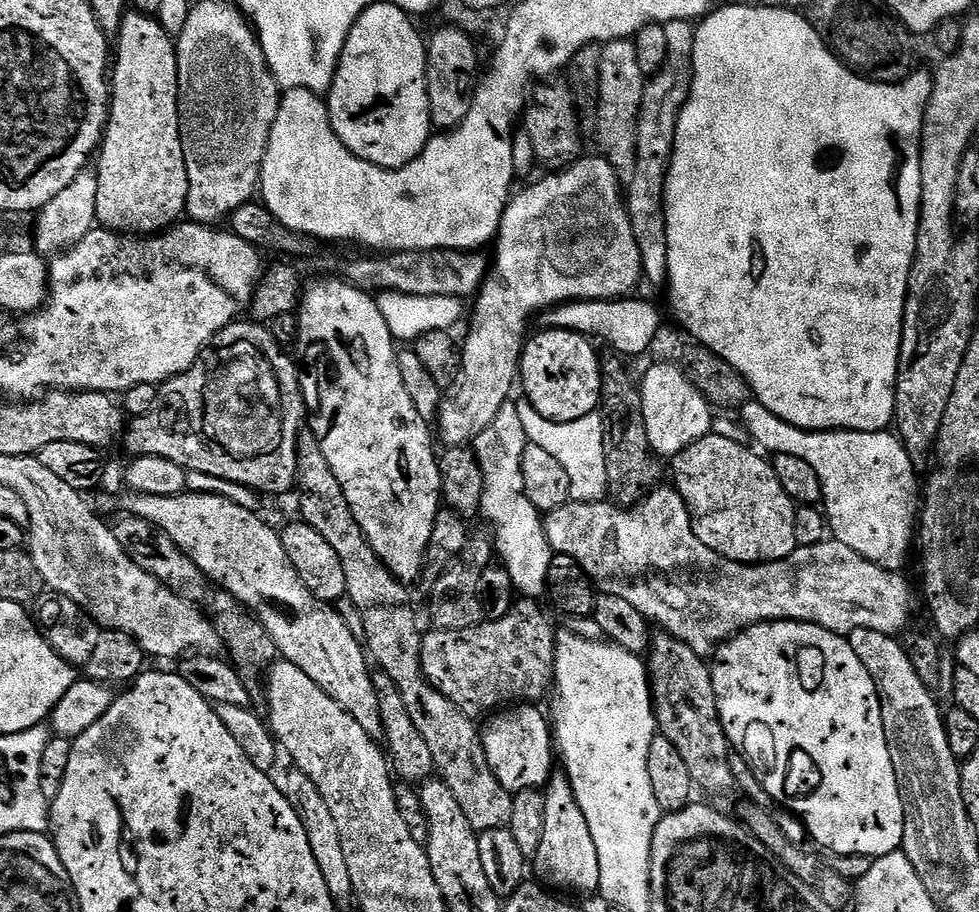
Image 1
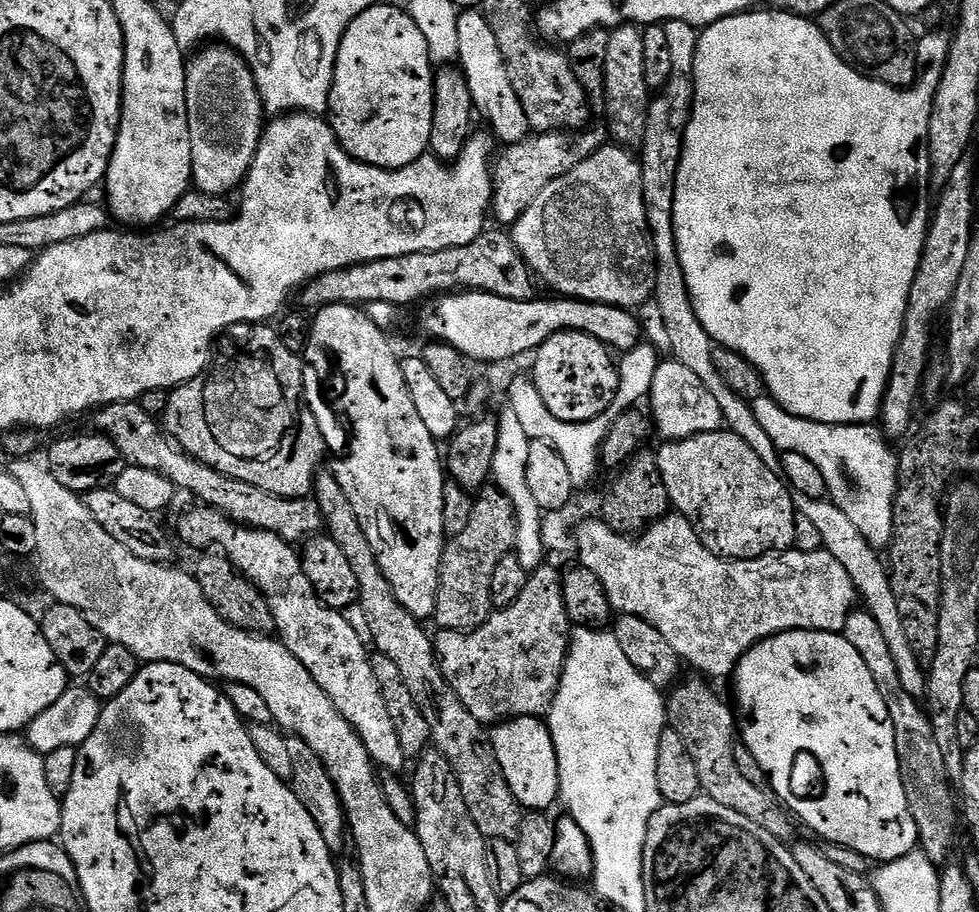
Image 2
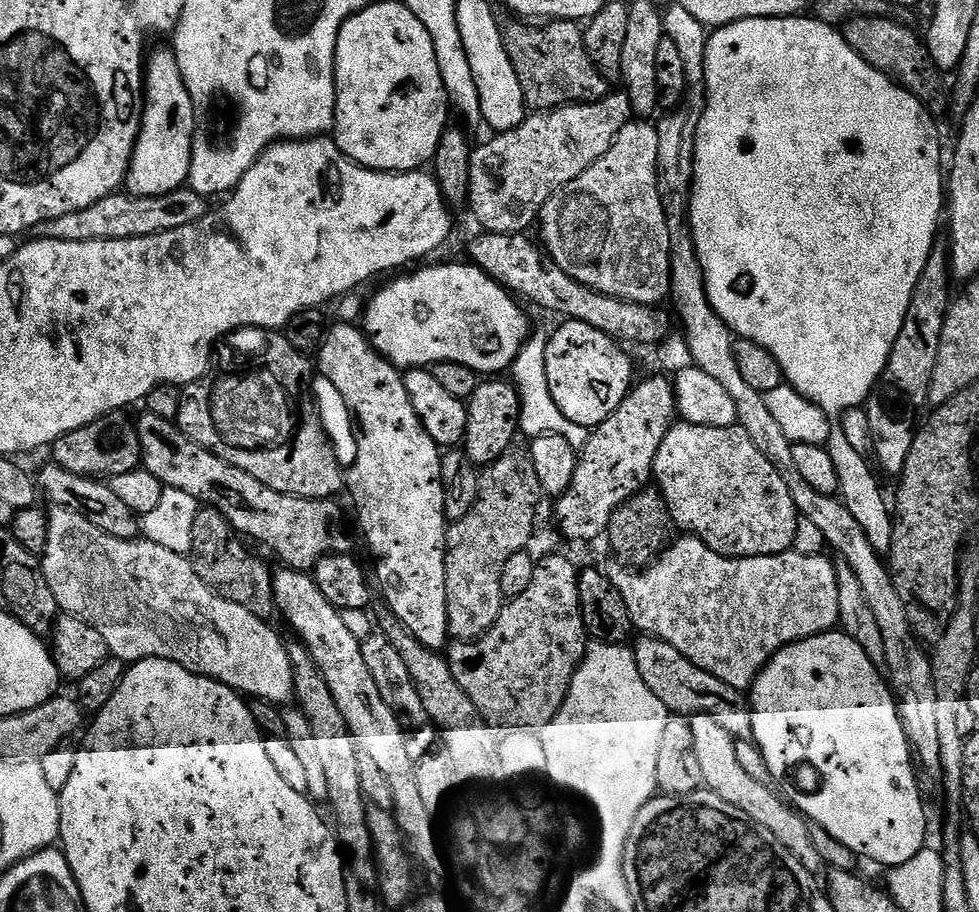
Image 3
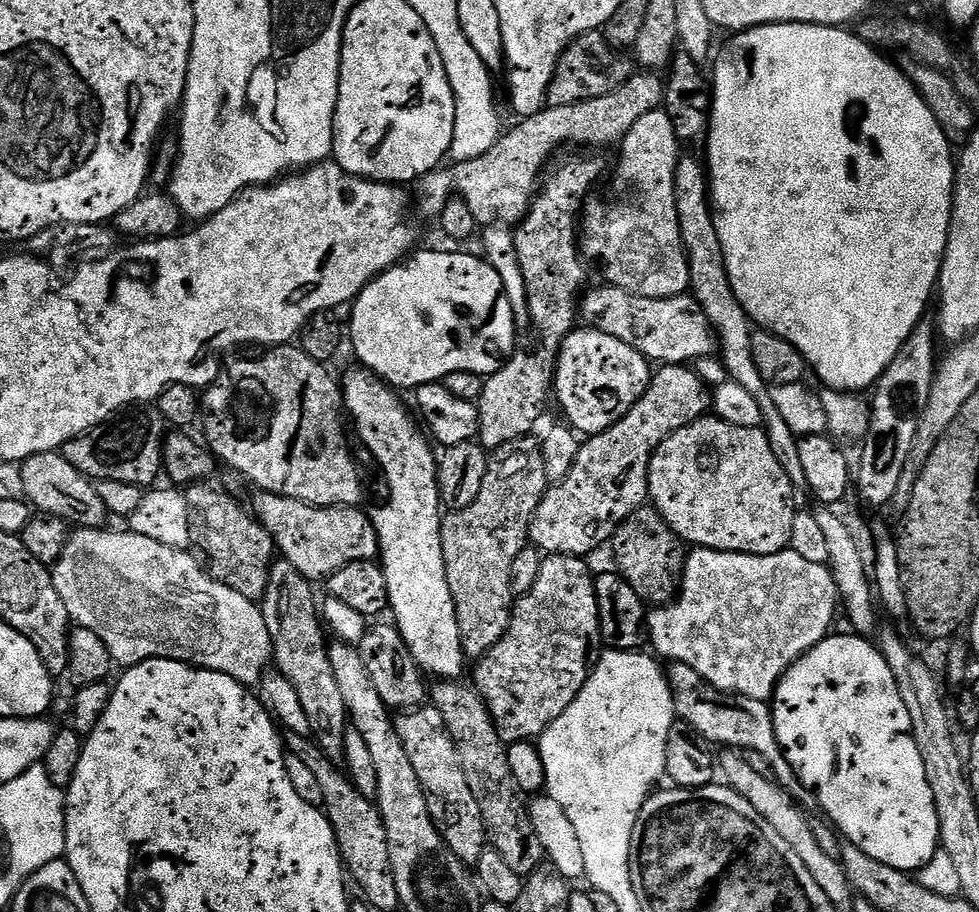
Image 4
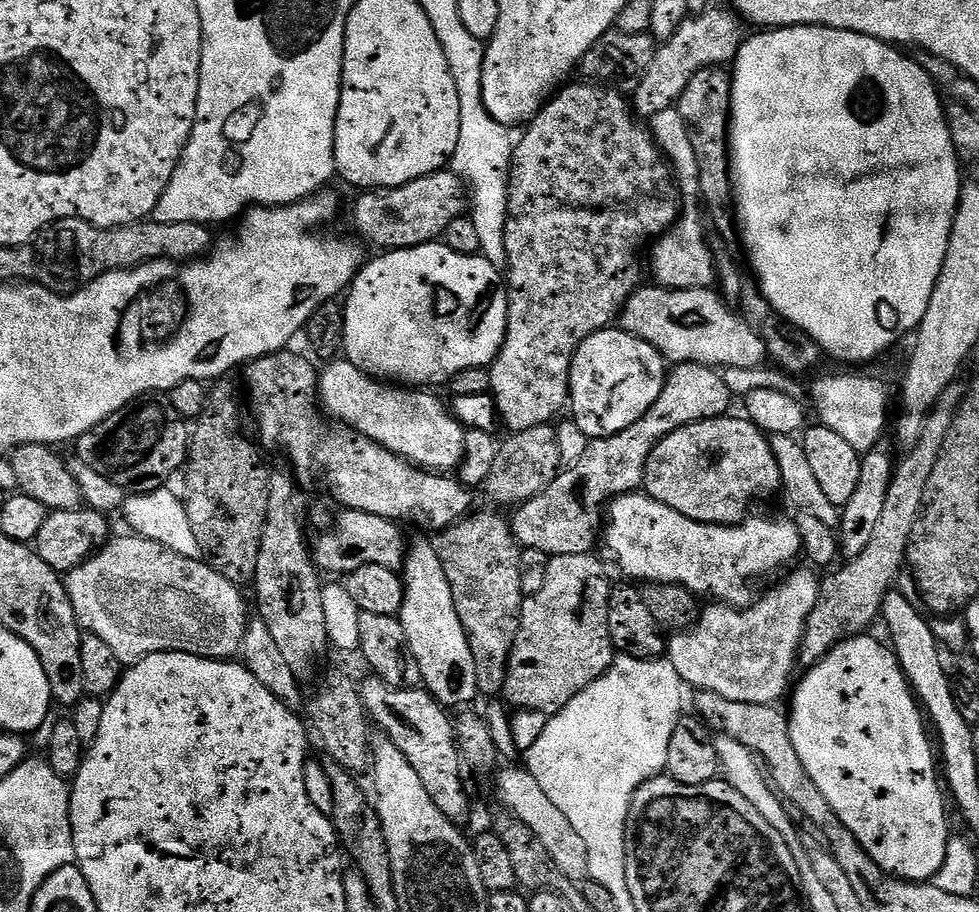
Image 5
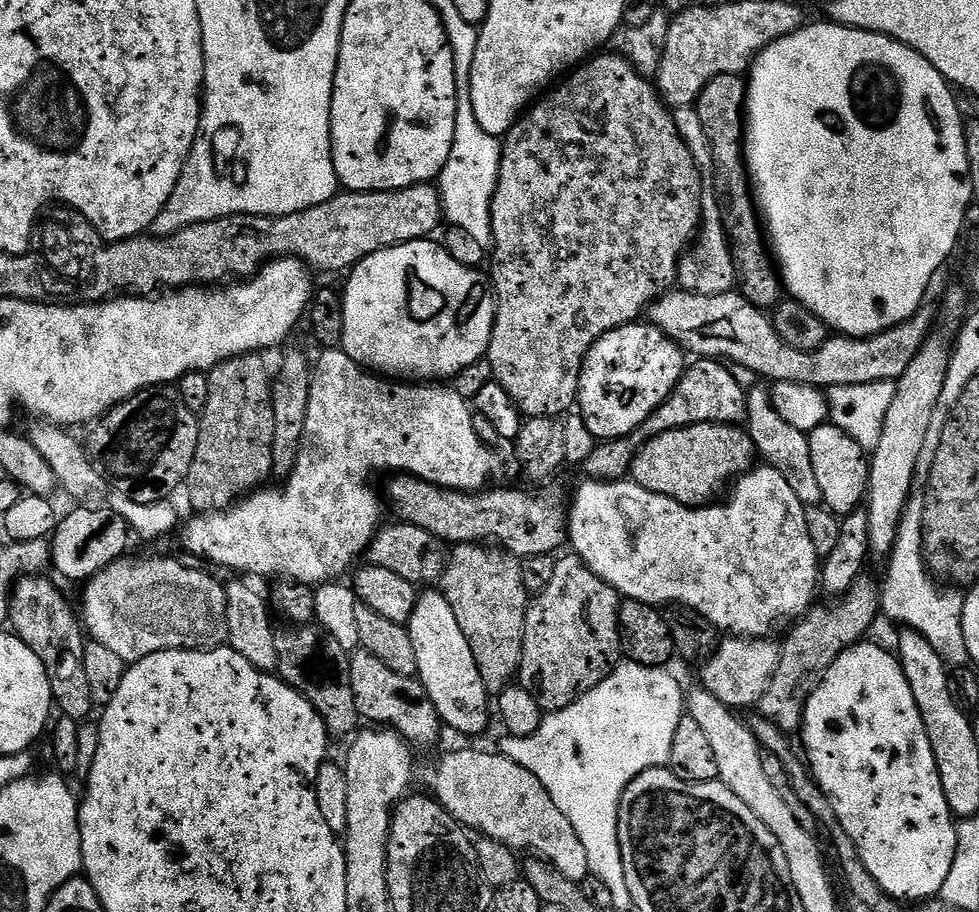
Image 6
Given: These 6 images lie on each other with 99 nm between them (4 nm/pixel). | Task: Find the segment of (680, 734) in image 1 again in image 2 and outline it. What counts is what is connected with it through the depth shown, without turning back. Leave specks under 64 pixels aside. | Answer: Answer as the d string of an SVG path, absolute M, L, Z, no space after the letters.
M687 678L681 679L679 683L675 685L667 693L666 696L666 720L670 727L676 731L678 734L682 734L682 742L686 742L686 750L690 750L690 758L694 758L694 766L698 766L698 782L700 783L700 790L703 795L710 797L714 802L719 802L721 806L726 806L730 810L738 810L738 814L743 814L745 818L750 818L750 822L755 822L757 826L762 826L762 830L770 830L770 834L774 834L774 838L778 838L779 840L788 842L791 841L792 836L792 824L794 825L794 820L791 815L781 805L778 803L775 795L771 791L765 790L763 792L762 789L759 788L758 785L755 784L754 781L751 780L750 777L747 776L746 773L740 769L740 764L736 761L736 744L738 748L738 716L735 711L731 707L730 709L724 705L724 700L719 696L718 693L715 692L714 689L711 688L709 681L704 678L696 678L700 680L687 680Z

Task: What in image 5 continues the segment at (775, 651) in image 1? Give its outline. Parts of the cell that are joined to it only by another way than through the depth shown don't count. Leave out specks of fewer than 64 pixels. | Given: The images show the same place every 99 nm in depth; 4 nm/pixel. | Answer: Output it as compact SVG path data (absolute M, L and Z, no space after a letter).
M872 634L852 636L831 648L819 662L811 665L805 672L808 673L801 678L796 693L794 693L795 688L791 693L791 696L793 695L792 712L790 708L788 725L790 726L790 738L794 742L794 750L798 750L798 758L802 758L802 766L806 766L806 774L810 774L810 778L814 778L814 786L818 786L818 790L822 790L822 795L826 798L826 802L830 802L834 814L838 814L838 818L848 827L850 834L854 834L854 838L858 838L858 842L866 850L866 854L870 854L870 858L874 858L874 862L878 862L878 866L882 866L882 870L886 870L889 876L897 876L899 880L931 881L938 874L938 870L946 858L946 846L950 839L948 812L944 809L946 792L942 787L941 777L938 775L938 760L934 755L934 744L930 739L922 708L916 696L913 695L892 648L883 639L882 641L875 640Z

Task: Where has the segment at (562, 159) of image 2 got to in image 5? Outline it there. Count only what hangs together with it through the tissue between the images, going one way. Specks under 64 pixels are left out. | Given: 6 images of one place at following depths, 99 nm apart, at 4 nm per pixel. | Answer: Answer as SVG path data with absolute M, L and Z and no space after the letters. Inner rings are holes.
M712 6L689 15L680 29L657 47L654 62L650 62L650 70L640 76L635 85L636 93L630 96L637 117L651 118L673 107L679 101L682 90L686 90L686 82L690 82L690 78L694 78L700 68L728 66L735 61L746 39L745 25L735 11L725 8ZM451 170L435 172L397 188L378 188L357 196L360 197L352 208L355 235L361 241L377 244L380 250L413 248L439 241L446 226L461 219L466 212L466 185Z

